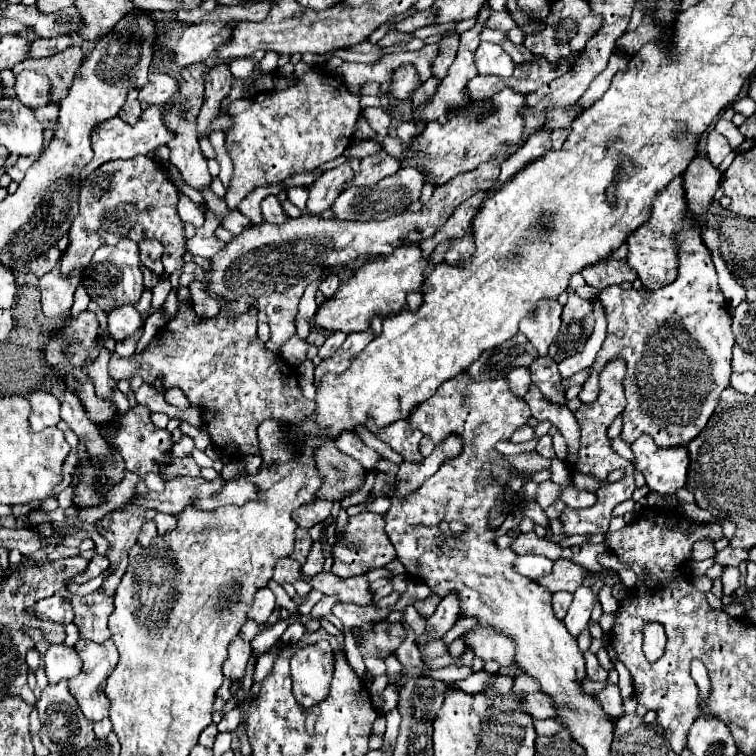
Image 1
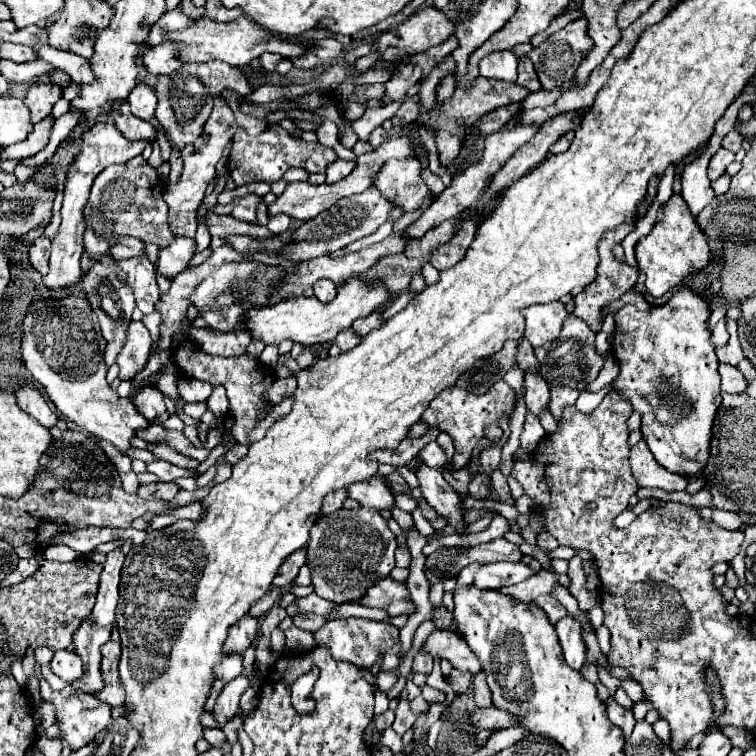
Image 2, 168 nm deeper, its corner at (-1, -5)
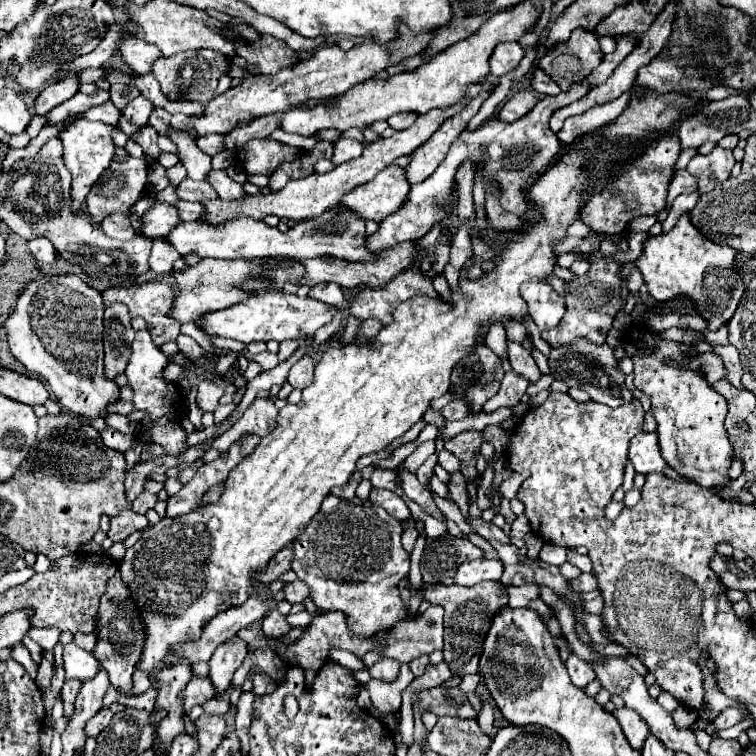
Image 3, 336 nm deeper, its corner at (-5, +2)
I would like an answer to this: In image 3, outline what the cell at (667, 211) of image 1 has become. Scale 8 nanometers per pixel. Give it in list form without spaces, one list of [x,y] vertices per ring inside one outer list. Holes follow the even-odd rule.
[[[683,213],[669,233],[659,233],[643,243],[643,253],[635,263],[649,287],[649,295],[657,301],[671,301],[677,295],[687,295],[699,305],[699,311],[703,303],[701,315],[709,321],[709,329],[717,331],[731,319],[745,291],[733,259],[735,249],[709,241],[691,225],[689,213]]]

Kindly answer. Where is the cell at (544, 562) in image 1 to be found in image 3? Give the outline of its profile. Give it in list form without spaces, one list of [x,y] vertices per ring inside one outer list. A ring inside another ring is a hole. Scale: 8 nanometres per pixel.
[[[475,559],[463,563],[455,573],[457,585],[475,585],[479,581],[499,581],[503,575],[503,561],[501,559]]]

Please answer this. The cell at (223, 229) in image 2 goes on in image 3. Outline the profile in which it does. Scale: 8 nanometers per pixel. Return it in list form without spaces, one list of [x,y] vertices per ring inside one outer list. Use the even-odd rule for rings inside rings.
[[[181,201],[179,203],[179,213],[183,221],[197,221],[205,217],[205,207],[203,203],[191,203],[191,201]]]

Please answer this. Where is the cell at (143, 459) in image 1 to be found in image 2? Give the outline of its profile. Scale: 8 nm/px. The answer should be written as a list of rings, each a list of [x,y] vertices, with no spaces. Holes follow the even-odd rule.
[[[71,294],[65,298],[45,298],[29,304],[21,340],[21,360],[25,368],[45,388],[49,400],[67,420],[125,452],[131,448],[129,440],[135,436],[135,430],[147,428],[149,422],[135,410],[131,400],[119,398],[107,384],[103,346],[105,342],[99,334],[99,322],[87,298]]]

